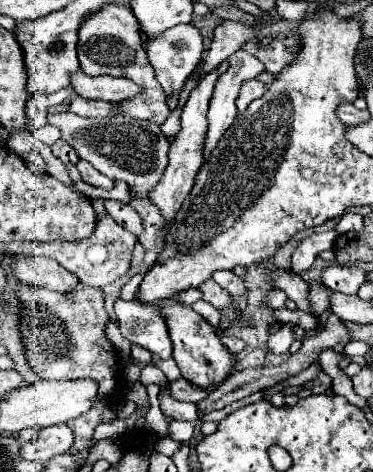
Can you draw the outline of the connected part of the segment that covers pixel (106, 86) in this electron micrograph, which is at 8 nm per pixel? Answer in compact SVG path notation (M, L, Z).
M80 70L74 72L74 76L70 76L70 84L78 96L90 98L90 100L106 100L106 102L120 102L140 92L140 86L132 84L132 80L110 78L110 76L90 78Z

